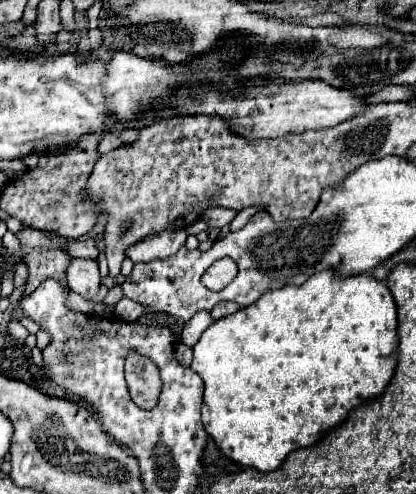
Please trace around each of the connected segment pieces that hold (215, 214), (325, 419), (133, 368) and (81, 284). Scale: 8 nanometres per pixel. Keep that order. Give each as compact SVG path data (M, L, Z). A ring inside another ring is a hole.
M213 207L213 209L207 209L203 213L203 221L209 225L209 227L215 227L215 229L221 229L225 225L229 225L233 221L233 217L237 215L237 211L233 209L225 209L225 207Z
M321 271L321 273L313 275L309 281L305 281L305 285L297 285L297 287L287 285L287 287L265 293L253 305L243 307L233 315L217 319L201 335L199 343L193 347L193 363L191 363L191 369L205 383L205 395L203 395L205 409L201 413L201 421L205 425L205 431L209 433L209 437L215 441L217 449L227 459L235 461L237 465L255 467L259 471L273 471L285 461L287 453L291 453L293 449L299 449L299 447L315 445L321 439L321 435L325 435L329 429L333 429L333 425L339 425L341 421L345 421L349 409L357 409L357 405L361 405L361 401L369 401L369 397L379 397L385 391L385 385L389 385L389 381L393 379L397 355L391 355L391 353L395 353L395 351L397 351L397 309L395 309L395 301L393 301L393 295L389 293L387 285L383 281L377 281L369 273L341 279L341 277L337 277L337 273Z
M131 351L125 365L125 379L131 391L131 399L143 409L153 409L161 389L161 378L156 364Z
M71 259L65 269L67 287L85 299L93 299L101 287L99 267L93 259Z

